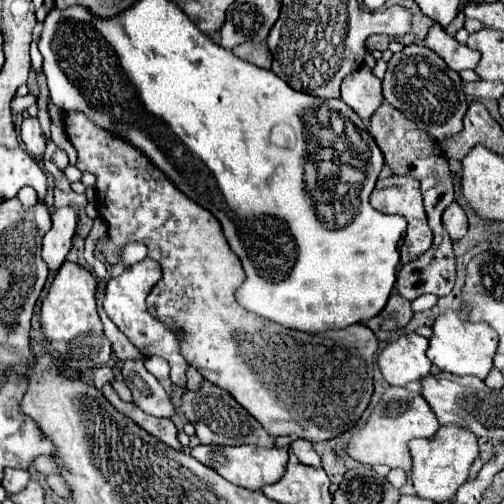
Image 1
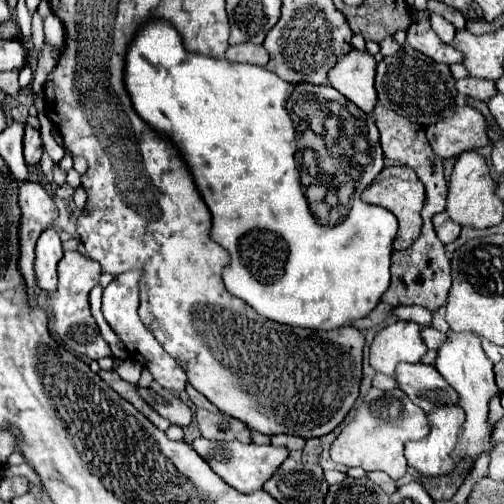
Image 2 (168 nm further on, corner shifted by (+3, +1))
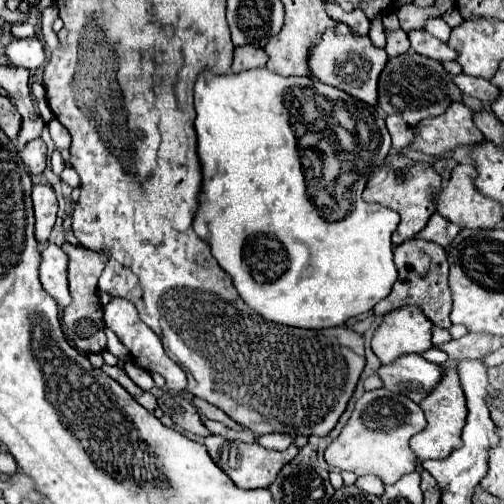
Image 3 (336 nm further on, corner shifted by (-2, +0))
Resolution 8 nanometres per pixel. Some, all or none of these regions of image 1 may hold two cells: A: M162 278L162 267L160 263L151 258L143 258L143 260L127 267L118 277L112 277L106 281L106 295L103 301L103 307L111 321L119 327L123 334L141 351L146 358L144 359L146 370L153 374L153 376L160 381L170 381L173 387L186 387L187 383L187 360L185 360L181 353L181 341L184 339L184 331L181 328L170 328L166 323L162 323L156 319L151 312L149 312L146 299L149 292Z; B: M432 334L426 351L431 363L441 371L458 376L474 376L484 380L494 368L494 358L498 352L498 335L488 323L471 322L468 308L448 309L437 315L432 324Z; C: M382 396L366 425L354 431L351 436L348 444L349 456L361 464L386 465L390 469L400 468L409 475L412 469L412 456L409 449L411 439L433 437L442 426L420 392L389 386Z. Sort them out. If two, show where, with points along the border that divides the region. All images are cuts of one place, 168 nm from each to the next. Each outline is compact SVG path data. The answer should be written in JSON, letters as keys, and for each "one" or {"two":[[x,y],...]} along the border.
{"A":{"two":[[146,356],[157,355],[168,362],[169,380]]},"B":"one","C":"one"}

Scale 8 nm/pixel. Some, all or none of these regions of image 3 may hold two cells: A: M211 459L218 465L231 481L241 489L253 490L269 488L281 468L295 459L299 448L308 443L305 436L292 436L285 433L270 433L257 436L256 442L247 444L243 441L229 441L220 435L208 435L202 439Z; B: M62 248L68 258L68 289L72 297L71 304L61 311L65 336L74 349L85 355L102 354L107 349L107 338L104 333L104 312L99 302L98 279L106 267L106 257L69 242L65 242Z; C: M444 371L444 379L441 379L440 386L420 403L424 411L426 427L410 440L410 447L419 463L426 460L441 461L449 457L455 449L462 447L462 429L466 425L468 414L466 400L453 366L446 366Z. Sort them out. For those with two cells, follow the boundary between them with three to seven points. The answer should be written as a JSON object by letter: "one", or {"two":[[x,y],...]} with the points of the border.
{"A":{"two":[[256,442],[270,449],[283,449],[290,444],[294,444],[298,448]]},"B":"one","C":"one"}

